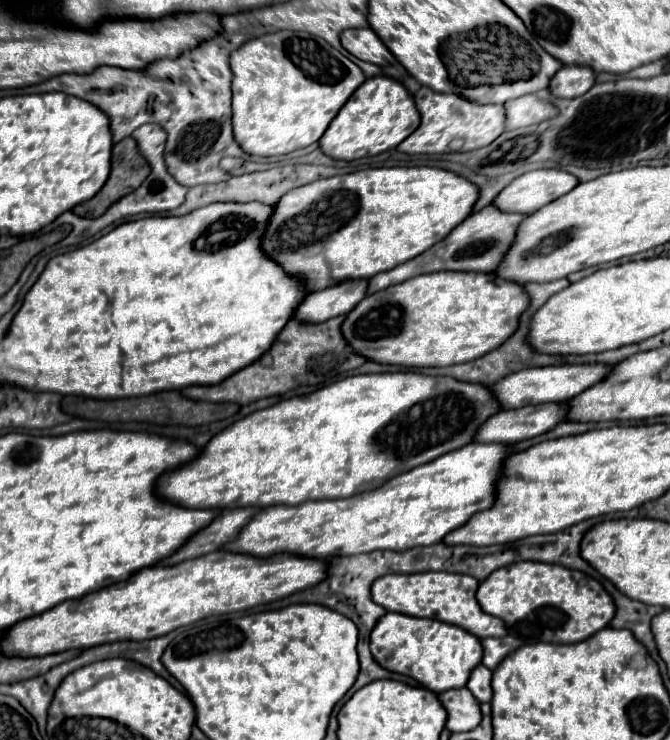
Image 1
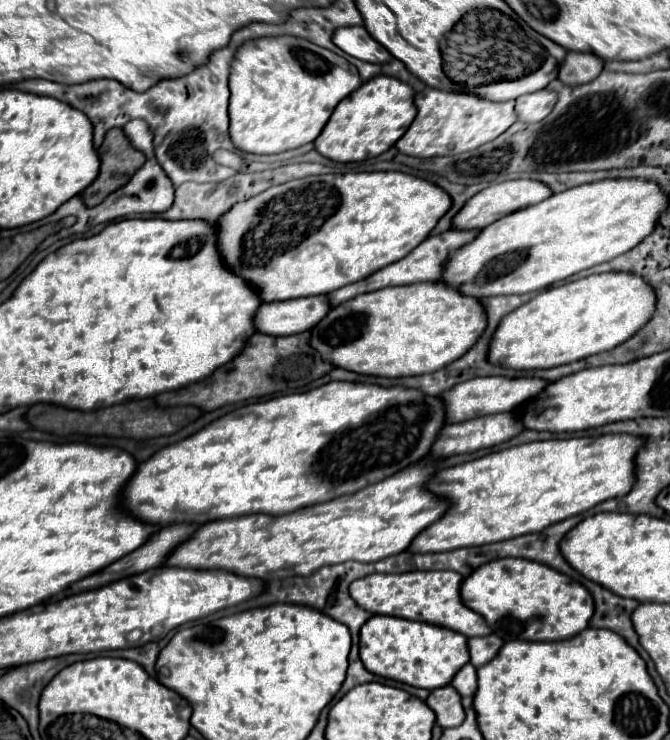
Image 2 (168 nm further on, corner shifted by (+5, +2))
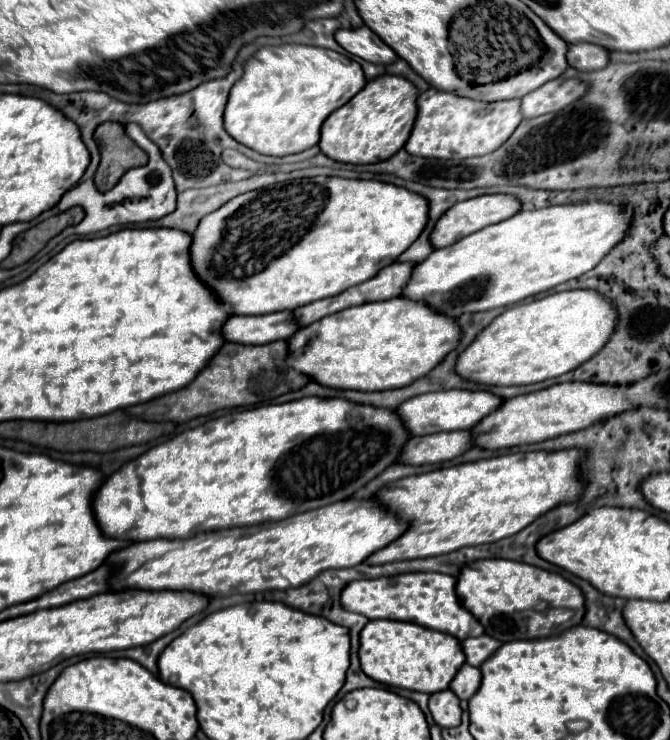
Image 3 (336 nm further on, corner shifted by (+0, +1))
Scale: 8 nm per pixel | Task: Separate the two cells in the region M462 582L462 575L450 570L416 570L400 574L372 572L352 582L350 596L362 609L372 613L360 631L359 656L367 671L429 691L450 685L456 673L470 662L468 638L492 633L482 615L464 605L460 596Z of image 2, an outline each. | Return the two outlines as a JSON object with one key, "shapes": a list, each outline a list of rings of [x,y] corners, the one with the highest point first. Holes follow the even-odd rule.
{"shapes":[[[[416,570],[400,574],[372,572],[352,582],[349,592],[355,603],[375,615],[402,617],[447,627],[466,638],[490,635],[491,627],[487,626],[482,615],[464,605],[460,596],[462,582],[462,575],[450,570]]],[[[372,614],[361,628],[359,656],[367,671],[412,687],[429,691],[446,687],[456,673],[470,662],[468,638],[447,627]]]]}

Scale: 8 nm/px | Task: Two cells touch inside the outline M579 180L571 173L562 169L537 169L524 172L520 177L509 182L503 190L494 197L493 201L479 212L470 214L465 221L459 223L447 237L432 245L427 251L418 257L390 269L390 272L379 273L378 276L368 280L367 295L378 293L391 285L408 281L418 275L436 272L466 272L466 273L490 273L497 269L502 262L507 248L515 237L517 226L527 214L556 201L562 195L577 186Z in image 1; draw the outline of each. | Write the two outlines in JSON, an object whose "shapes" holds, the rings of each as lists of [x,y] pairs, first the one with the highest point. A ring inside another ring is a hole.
{"shapes":[[[[562,169],[529,170],[509,182],[490,205],[504,213],[535,213],[572,191],[578,183],[575,176]]],[[[489,204],[479,212],[470,214],[447,237],[432,245],[432,247],[418,257],[390,269],[390,272],[379,273],[378,276],[371,277],[371,280],[368,280],[367,295],[378,293],[378,291],[387,289],[391,285],[398,285],[398,283],[408,281],[412,277],[426,275],[427,273],[494,272],[497,266],[500,265],[500,262],[502,262],[507,248],[514,240],[515,230],[517,230],[517,226],[519,226],[524,217],[527,217],[527,214],[504,213]]]]}

